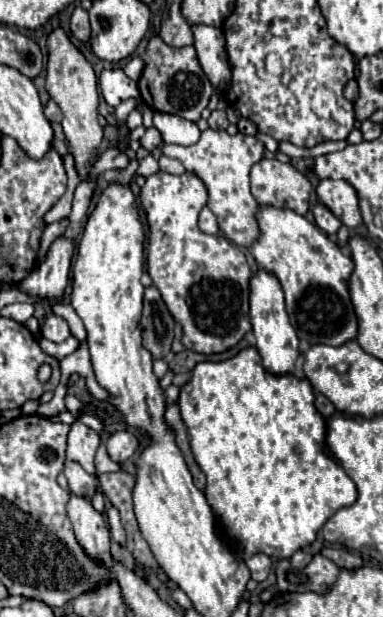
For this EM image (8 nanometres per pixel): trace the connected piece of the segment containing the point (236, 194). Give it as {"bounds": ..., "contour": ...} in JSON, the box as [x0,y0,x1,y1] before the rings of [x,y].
{"bounds":[161,129,265,249],"contour":[[[205,129],[195,145],[183,147],[167,143],[161,147],[163,155],[179,159],[187,171],[195,173],[205,183],[209,191],[207,207],[217,217],[219,229],[229,241],[247,249],[255,243],[255,235],[259,235],[259,227],[255,227],[255,207],[259,207],[259,203],[249,191],[249,171],[263,157],[263,151],[265,145],[253,135],[229,135],[227,131],[215,129]]]}

